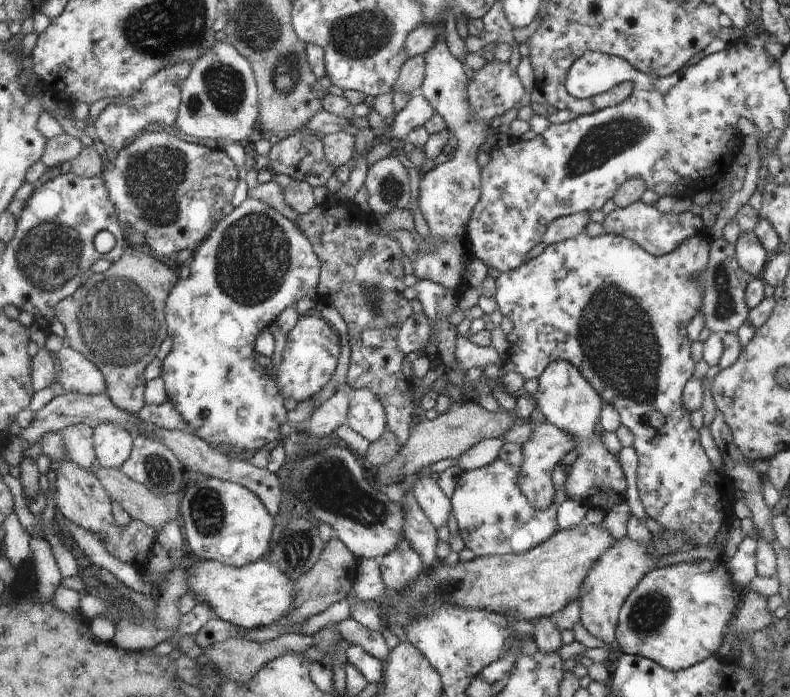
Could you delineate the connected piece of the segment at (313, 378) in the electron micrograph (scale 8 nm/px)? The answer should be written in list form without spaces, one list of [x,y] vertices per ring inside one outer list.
[[[301,316],[293,329],[287,334],[280,371],[270,371],[277,382],[279,393],[291,396],[298,403],[306,402],[320,392],[334,374],[338,356],[340,356],[339,333],[320,316]]]

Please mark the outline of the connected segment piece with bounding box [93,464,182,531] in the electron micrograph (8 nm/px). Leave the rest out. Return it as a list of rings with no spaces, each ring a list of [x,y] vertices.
[[[98,464],[96,471],[93,472],[93,474],[96,475],[96,478],[102,483],[110,500],[112,502],[118,502],[118,504],[128,512],[132,519],[139,520],[157,531],[167,522],[180,520],[178,514],[180,514],[179,504],[181,501],[181,494],[155,495],[142,483],[128,478],[128,476],[126,476],[120,469],[107,469],[100,466],[100,464]]]

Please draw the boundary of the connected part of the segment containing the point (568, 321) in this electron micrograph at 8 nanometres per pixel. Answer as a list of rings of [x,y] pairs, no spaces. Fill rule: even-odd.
[[[586,233],[574,235],[572,238],[548,245],[539,256],[533,258],[526,264],[521,264],[514,270],[501,273],[495,280],[496,295],[494,296],[498,311],[497,314],[508,316],[514,324],[513,332],[518,335],[517,343],[511,345],[507,354],[507,361],[503,364],[498,381],[502,382],[504,375],[511,370],[518,372],[523,378],[539,378],[546,366],[555,360],[566,359],[571,362],[581,373],[582,376],[598,391],[604,401],[611,404],[620,414],[621,424],[624,425],[634,437],[632,448],[636,450],[638,458],[637,467],[637,488],[640,500],[644,505],[647,516],[651,516],[659,522],[666,531],[679,532],[690,539],[694,547],[704,546],[715,541],[716,533],[724,522],[724,504],[722,503],[722,484],[725,484],[724,473],[712,467],[712,463],[700,445],[700,435],[690,425],[690,415],[682,402],[681,396],[684,385],[692,379],[695,362],[690,356],[690,339],[687,337],[687,324],[697,315],[702,304],[702,287],[695,280],[697,276],[704,272],[709,259],[710,239],[708,234],[702,233],[687,238],[676,250],[655,257],[648,254],[641,246],[638,246],[630,239],[625,239],[620,235],[606,233],[599,237],[588,237]],[[653,412],[660,412],[664,416],[664,425],[660,429],[650,426],[649,418]]]

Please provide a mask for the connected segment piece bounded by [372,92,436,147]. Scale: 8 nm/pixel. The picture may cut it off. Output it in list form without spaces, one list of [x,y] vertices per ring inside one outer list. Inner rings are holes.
[[[420,92],[412,93],[406,108],[399,110],[394,117],[391,125],[383,128],[373,140],[373,146],[381,142],[395,143],[407,140],[407,134],[416,127],[422,127],[427,120],[436,113],[426,100],[426,97]]]

